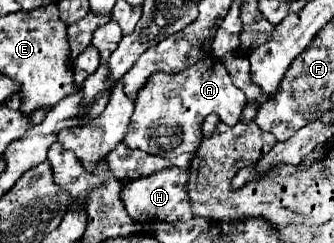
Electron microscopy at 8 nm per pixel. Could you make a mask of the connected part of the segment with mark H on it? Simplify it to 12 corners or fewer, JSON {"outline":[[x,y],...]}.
{"outline":[[164,168],[122,188],[136,222],[186,222],[188,172]]}

